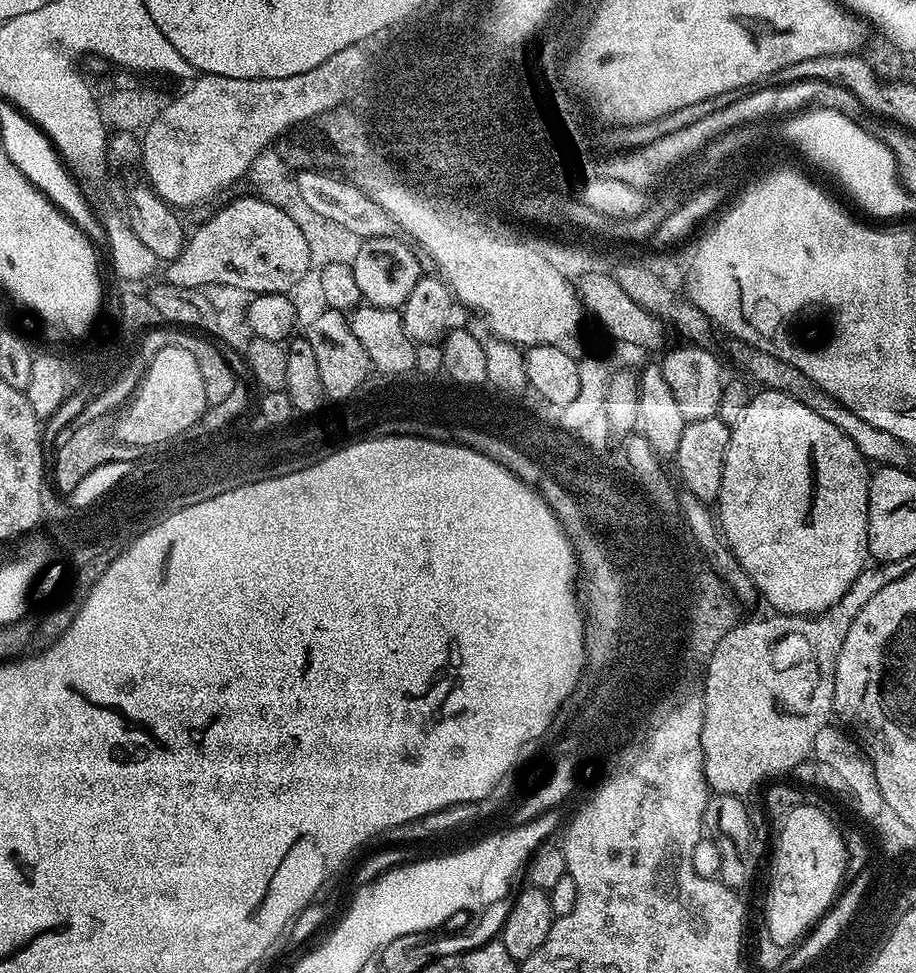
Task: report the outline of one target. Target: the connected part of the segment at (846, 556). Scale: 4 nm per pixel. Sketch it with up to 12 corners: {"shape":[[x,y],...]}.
{"shape":[[781,392],[731,425],[720,524],[769,609],[869,563],[870,464]]}

